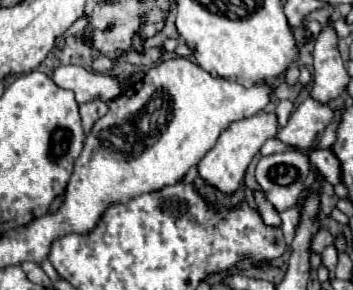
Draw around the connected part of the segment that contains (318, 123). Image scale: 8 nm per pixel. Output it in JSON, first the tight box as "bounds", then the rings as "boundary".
{"bounds":[276,96,332,148],"boundary":[[[310,96],[292,112],[288,124],[278,130],[276,138],[294,148],[310,148],[316,136],[330,124],[332,108],[314,102]]]}

